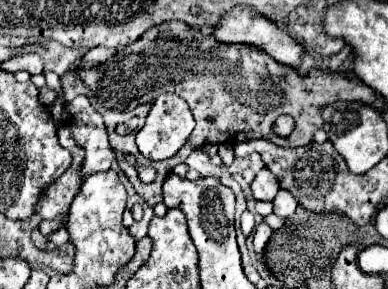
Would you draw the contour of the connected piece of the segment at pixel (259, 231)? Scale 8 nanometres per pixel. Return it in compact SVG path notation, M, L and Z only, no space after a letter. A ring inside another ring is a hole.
M260 222L260 224L256 226L256 230L254 230L254 250L256 250L258 258L260 258L260 262L264 262L262 252L264 252L264 248L266 248L266 242L270 240L270 236L272 236L272 228L268 228L268 224Z

